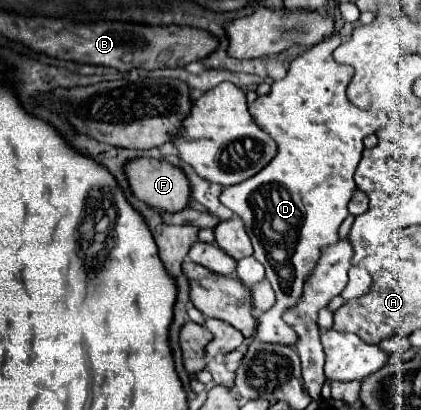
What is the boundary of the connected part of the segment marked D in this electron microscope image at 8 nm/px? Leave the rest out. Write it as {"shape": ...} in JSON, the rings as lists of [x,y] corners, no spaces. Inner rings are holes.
{"shape":[[[333,35],[331,39],[311,47],[309,51],[293,59],[289,65],[287,77],[281,81],[275,81],[271,85],[269,95],[259,97],[255,103],[249,105],[253,119],[277,141],[279,149],[273,161],[265,169],[261,169],[255,177],[239,185],[225,187],[221,193],[221,203],[243,219],[255,249],[253,257],[263,263],[265,277],[269,279],[277,295],[275,305],[257,317],[259,319],[257,339],[261,343],[281,343],[281,345],[295,347],[297,333],[281,319],[281,313],[285,313],[291,307],[291,303],[297,303],[301,299],[305,279],[313,273],[313,267],[317,265],[321,251],[339,241],[339,227],[349,215],[347,205],[353,193],[357,191],[353,173],[365,149],[363,139],[387,125],[387,121],[379,113],[363,111],[349,103],[345,91],[353,77],[353,67],[341,65],[333,59],[333,51],[335,47],[339,47],[339,43],[341,39]]]}

